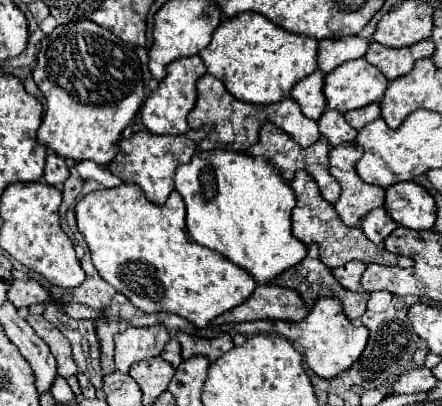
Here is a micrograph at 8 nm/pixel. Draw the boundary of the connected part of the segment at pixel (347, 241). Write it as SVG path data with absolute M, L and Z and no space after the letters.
M297 170L295 180L291 182L295 196L297 196L297 206L293 208L293 236L297 240L301 240L303 244L311 244L315 242L319 246L319 260L327 266L327 268L339 268L351 260L359 260L363 264L381 264L381 266L397 266L397 268L409 268L413 264L411 258L399 256L399 254L391 254L387 252L383 246L375 246L367 240L367 236L363 236L361 228L357 226L345 226L343 220L337 216L335 208L325 202L319 194L319 188L315 186L315 180L311 174L307 174L305 170Z

